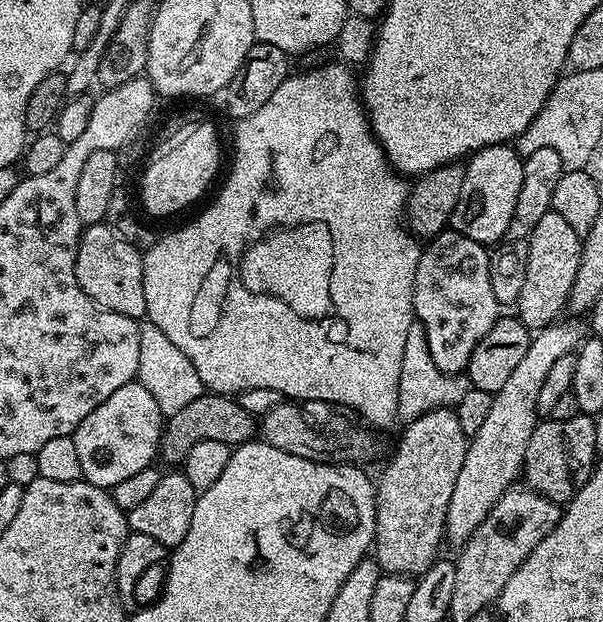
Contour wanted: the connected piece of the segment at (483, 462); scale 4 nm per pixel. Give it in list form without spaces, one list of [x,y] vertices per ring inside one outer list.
[[[558,319],[546,329],[538,329],[532,334],[527,355],[523,355],[523,360],[516,365],[507,383],[493,394],[487,420],[479,426],[477,434],[469,438],[463,468],[459,471],[459,479],[455,479],[451,503],[447,503],[444,540],[448,544],[450,541],[454,547],[464,545],[475,527],[487,519],[491,507],[495,507],[497,500],[522,476],[527,443],[531,443],[531,431],[535,431],[539,420],[539,390],[547,379],[547,371],[551,371],[551,366],[563,359],[563,355],[573,353],[583,340],[581,325],[577,322],[580,320],[565,320]]]

